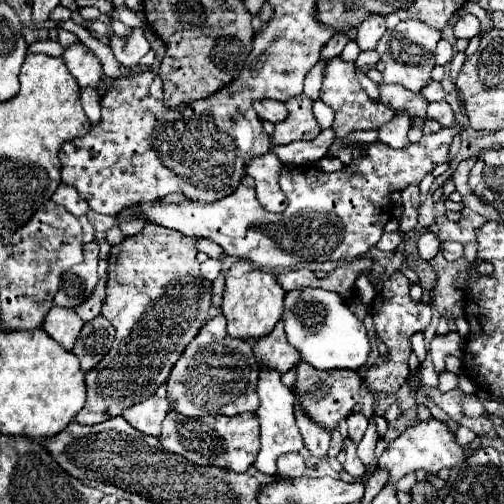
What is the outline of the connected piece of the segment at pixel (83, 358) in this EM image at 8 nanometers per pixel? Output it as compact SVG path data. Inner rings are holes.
M97 316L83 326L73 348L73 354L77 354L83 372L91 370L91 366L97 366L97 362L107 354L113 342L113 334L113 324L103 316Z

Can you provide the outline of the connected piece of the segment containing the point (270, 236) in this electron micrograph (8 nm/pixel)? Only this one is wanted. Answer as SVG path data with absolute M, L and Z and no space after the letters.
M459 124L451 128L441 128L437 134L423 136L417 144L407 144L405 148L389 148L383 142L373 142L367 146L367 152L361 158L355 158L345 170L341 172L323 172L315 166L283 166L279 184L285 190L289 200L285 212L269 212L265 210L259 200L255 198L255 182L251 176L243 178L237 186L235 194L219 200L219 202L179 202L179 204L159 204L159 202L145 202L139 204L141 216L147 222L155 222L173 230L179 230L185 236L203 236L217 242L225 254L235 256L239 260L247 260L257 268L263 270L279 270L291 268L301 262L337 262L337 260L351 260L361 258L371 246L375 246L383 234L383 226L387 224L387 212L391 218L391 200L389 194L395 190L403 190L409 184L419 184L425 174L429 174L437 164L447 162L449 146L453 136L461 132Z

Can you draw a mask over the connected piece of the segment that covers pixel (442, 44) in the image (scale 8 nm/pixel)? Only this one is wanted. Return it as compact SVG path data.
M441 38L437 48L435 48L435 62L445 66L445 64L451 62L451 58L453 58L453 46L445 38Z

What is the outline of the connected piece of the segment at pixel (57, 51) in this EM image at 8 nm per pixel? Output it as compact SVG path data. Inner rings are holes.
M50 39L46 41L37 41L35 44L29 44L29 48L27 48L27 54L44 53L53 57L60 57L63 52L63 47L58 42Z

